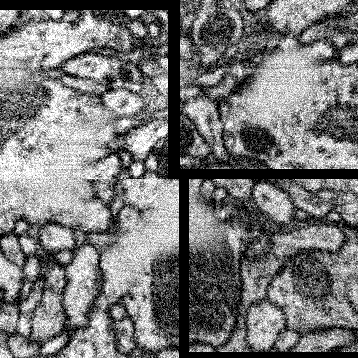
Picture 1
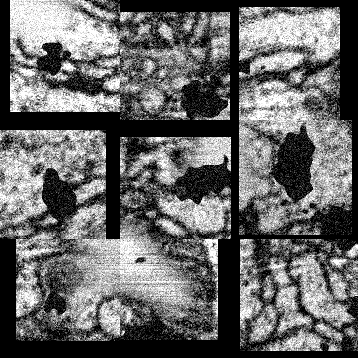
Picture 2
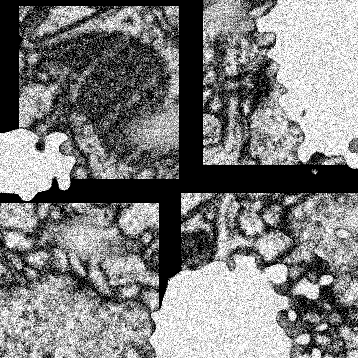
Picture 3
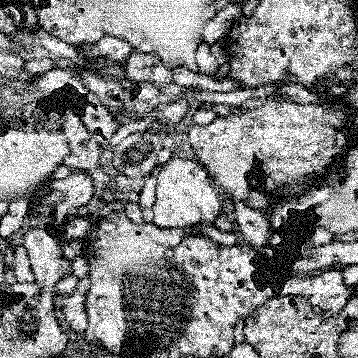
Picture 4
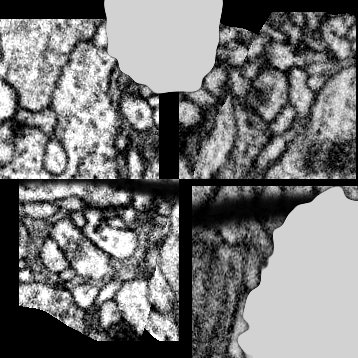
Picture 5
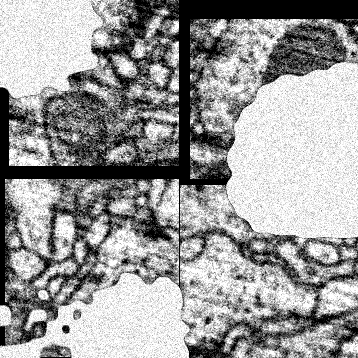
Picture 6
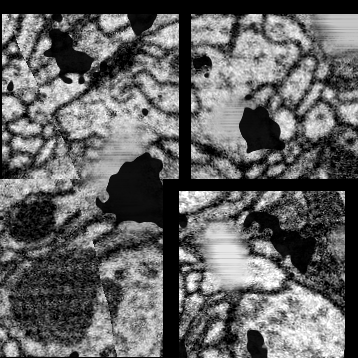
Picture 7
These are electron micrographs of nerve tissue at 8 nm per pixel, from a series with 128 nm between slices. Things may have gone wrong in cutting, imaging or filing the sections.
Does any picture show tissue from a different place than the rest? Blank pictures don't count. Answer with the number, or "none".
none

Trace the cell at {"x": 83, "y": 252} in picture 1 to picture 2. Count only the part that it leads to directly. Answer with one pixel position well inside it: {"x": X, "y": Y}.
{"x": 290, "y": 318}

